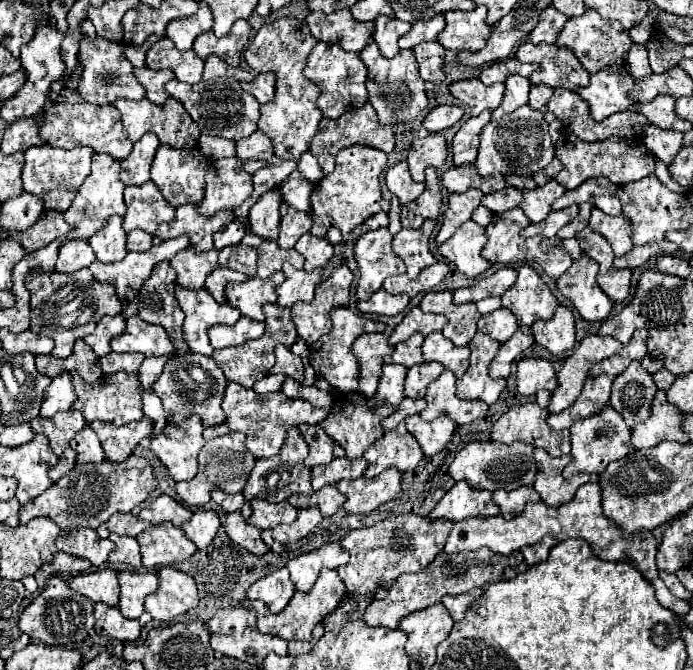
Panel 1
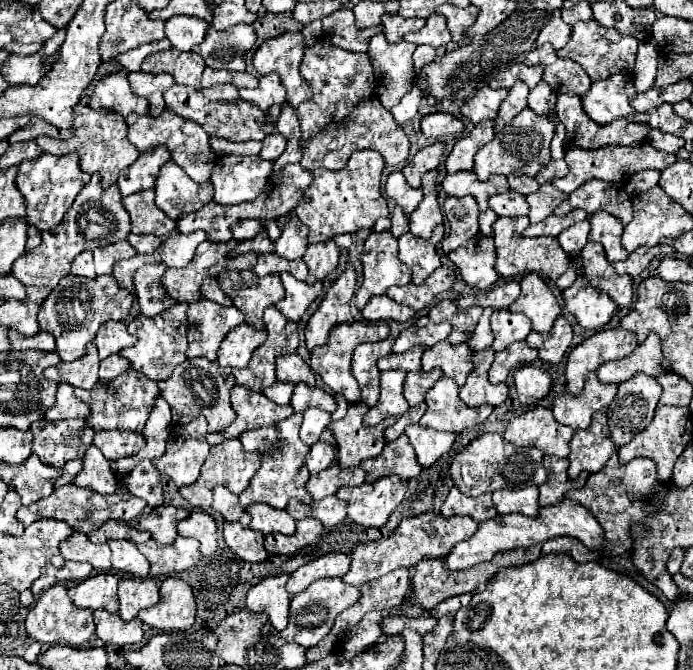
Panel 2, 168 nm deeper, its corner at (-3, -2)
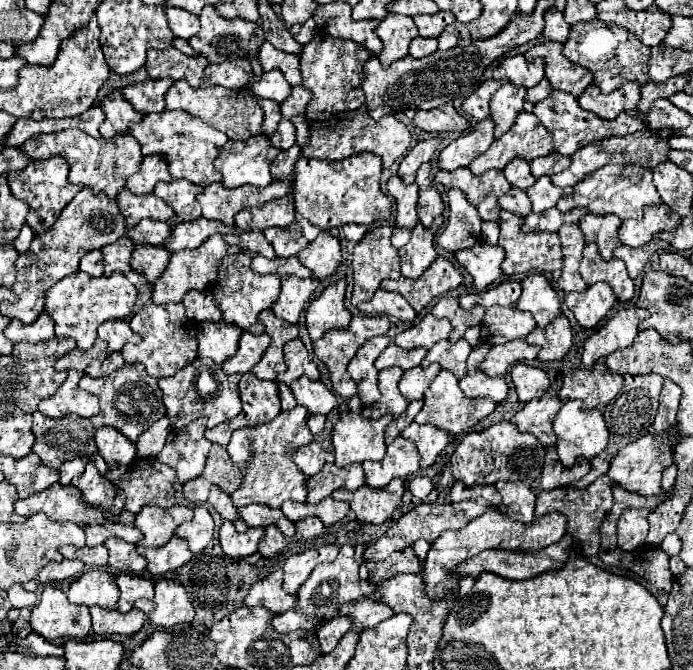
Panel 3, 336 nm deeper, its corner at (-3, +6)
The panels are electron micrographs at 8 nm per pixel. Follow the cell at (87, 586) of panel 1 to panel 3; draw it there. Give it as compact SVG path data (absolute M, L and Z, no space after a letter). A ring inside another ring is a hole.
M89 569L79 579L69 585L67 597L75 605L85 607L101 607L101 609L117 609L119 587L115 585L115 577L103 569Z

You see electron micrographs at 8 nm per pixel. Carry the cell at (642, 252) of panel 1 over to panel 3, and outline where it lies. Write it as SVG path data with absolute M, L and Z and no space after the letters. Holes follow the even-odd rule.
M655 241L649 243L649 245L637 247L637 249L633 249L633 247L625 247L625 245L619 245L619 247L615 249L613 255L615 255L617 259L621 259L621 261L627 265L629 277L635 279L635 277L645 269L645 265L647 265L649 257L653 255L653 251L655 251Z

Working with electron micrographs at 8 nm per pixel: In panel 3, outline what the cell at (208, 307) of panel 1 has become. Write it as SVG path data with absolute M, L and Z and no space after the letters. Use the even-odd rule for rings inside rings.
M203 321L197 327L197 341L199 341L199 357L209 357L215 363L223 363L225 359L231 359L237 353L241 329L237 325L227 325L225 321L209 323Z

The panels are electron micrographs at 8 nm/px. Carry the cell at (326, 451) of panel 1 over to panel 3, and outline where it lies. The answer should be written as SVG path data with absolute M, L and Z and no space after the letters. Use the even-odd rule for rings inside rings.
M311 441L309 445L297 447L297 449L293 451L291 459L293 459L293 463L303 471L305 477L313 477L315 473L321 471L321 459L319 459L321 451L323 451L323 447L321 447L319 443Z

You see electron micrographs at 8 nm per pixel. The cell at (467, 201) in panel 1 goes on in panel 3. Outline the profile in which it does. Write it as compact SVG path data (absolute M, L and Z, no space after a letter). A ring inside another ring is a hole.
M449 189L449 223L445 231L439 235L437 243L449 251L457 253L459 249L467 249L481 239L481 219L475 207L469 205L467 197L463 197L461 189Z

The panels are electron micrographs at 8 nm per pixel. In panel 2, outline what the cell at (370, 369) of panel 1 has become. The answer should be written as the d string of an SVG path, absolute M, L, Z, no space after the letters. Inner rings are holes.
M385 339L379 343L363 343L353 353L351 371L361 387L361 399L373 407L379 399L379 369L377 359L391 355L393 339Z

